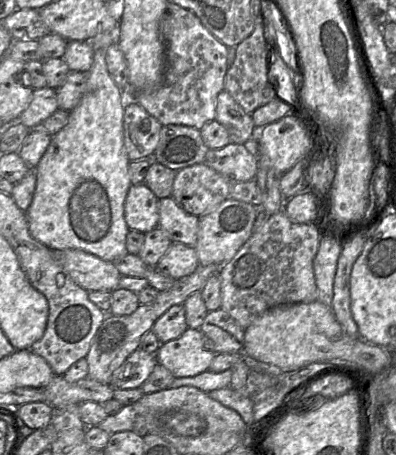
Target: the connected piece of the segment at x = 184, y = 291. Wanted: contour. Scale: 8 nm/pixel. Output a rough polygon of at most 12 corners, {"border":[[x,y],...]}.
{"border":[[199,266],[132,314],[107,314],[86,355],[87,377],[108,383],[170,307],[218,273]]}

